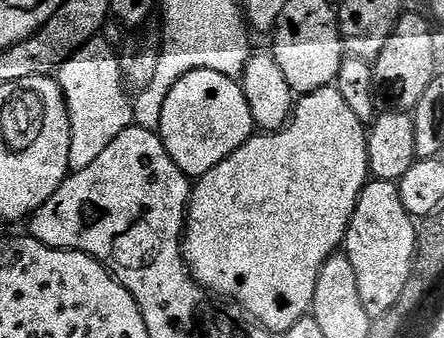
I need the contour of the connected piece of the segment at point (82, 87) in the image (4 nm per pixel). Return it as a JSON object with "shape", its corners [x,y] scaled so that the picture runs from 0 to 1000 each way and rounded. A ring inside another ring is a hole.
{"shape":[[[216,118],[187,136],[128,210],[128,240],[151,299],[160,411],[155,414],[155,506],[200,497],[273,391],[282,391],[306,358],[295,317],[297,281],[282,251],[277,189],[261,139],[239,136],[232,118]]]}

